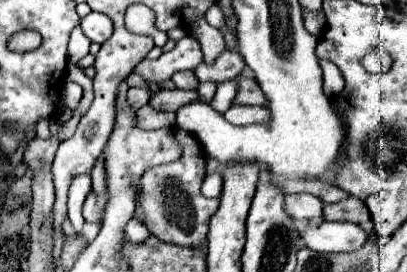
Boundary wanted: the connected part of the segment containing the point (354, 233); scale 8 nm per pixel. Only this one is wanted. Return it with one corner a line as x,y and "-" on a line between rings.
322,222
302,232
302,240
316,252
354,252
366,242
368,234
352,222

